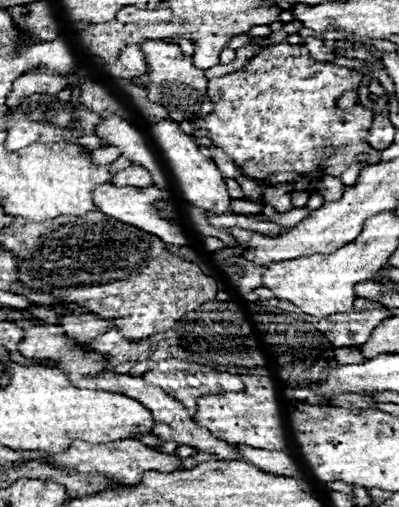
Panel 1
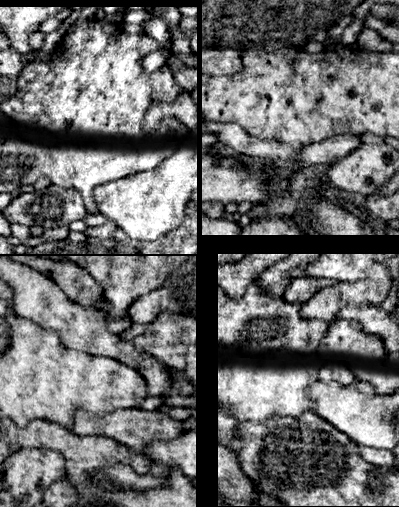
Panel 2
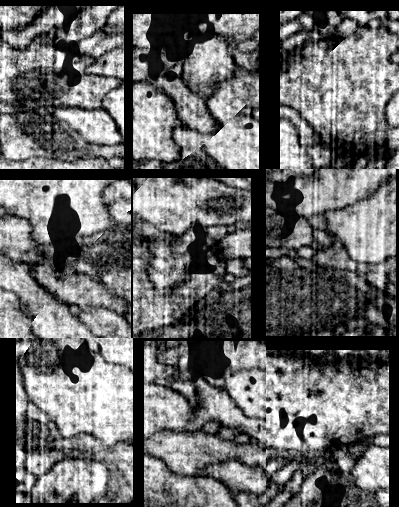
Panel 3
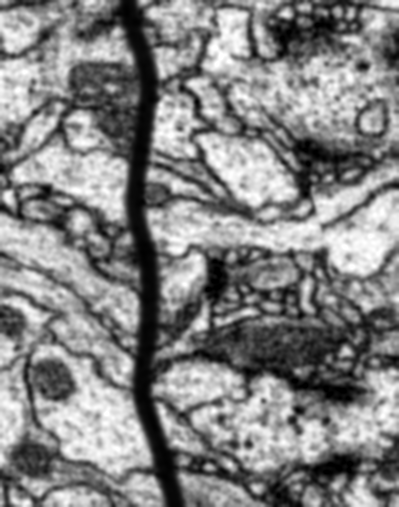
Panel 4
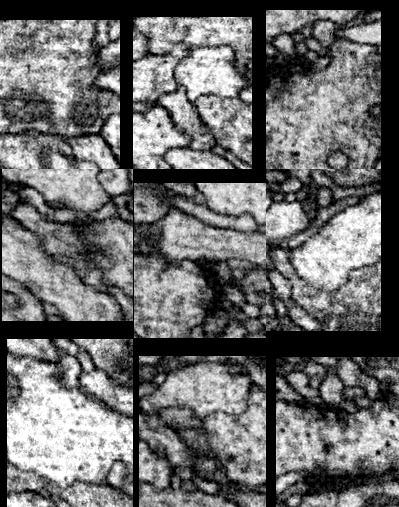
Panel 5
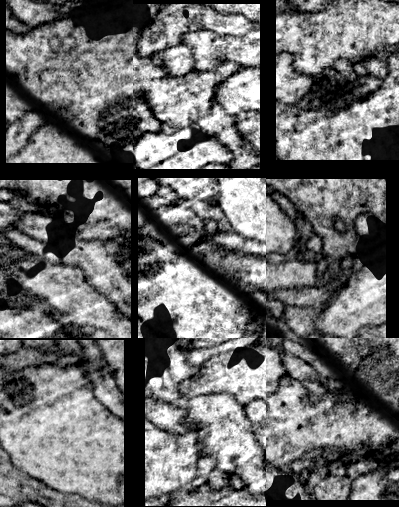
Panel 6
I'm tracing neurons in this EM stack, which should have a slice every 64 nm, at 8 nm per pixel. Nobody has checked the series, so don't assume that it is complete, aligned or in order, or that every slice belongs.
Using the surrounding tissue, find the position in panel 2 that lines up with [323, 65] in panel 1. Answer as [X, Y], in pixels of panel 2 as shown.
[125, 33]

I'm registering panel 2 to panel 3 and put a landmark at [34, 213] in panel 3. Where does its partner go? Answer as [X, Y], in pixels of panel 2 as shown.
[249, 394]

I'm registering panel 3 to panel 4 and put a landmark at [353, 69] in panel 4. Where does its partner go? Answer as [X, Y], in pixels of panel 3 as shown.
[382, 63]

